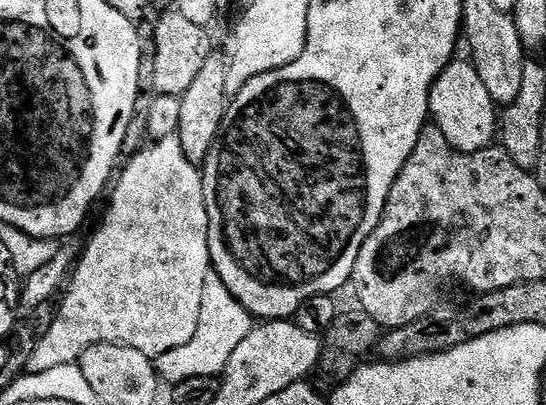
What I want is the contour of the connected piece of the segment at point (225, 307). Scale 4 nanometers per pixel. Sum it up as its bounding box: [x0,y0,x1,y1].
[156,272,255,383]

